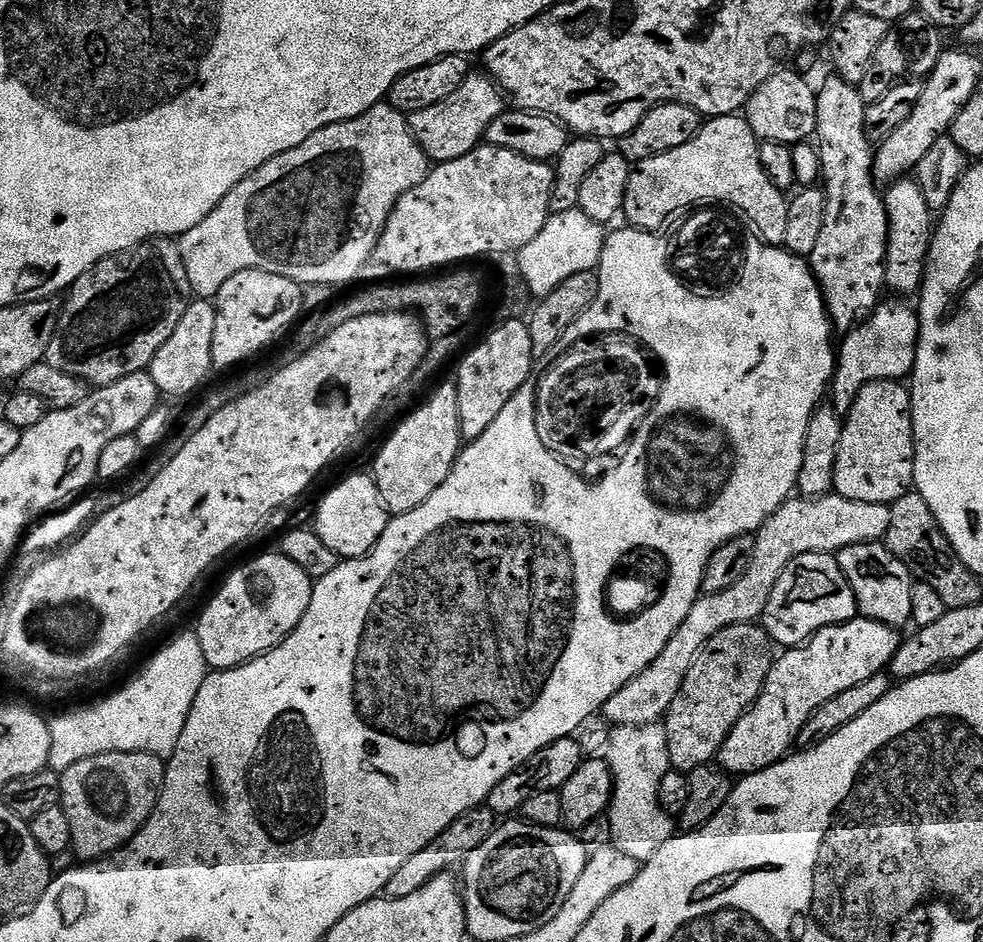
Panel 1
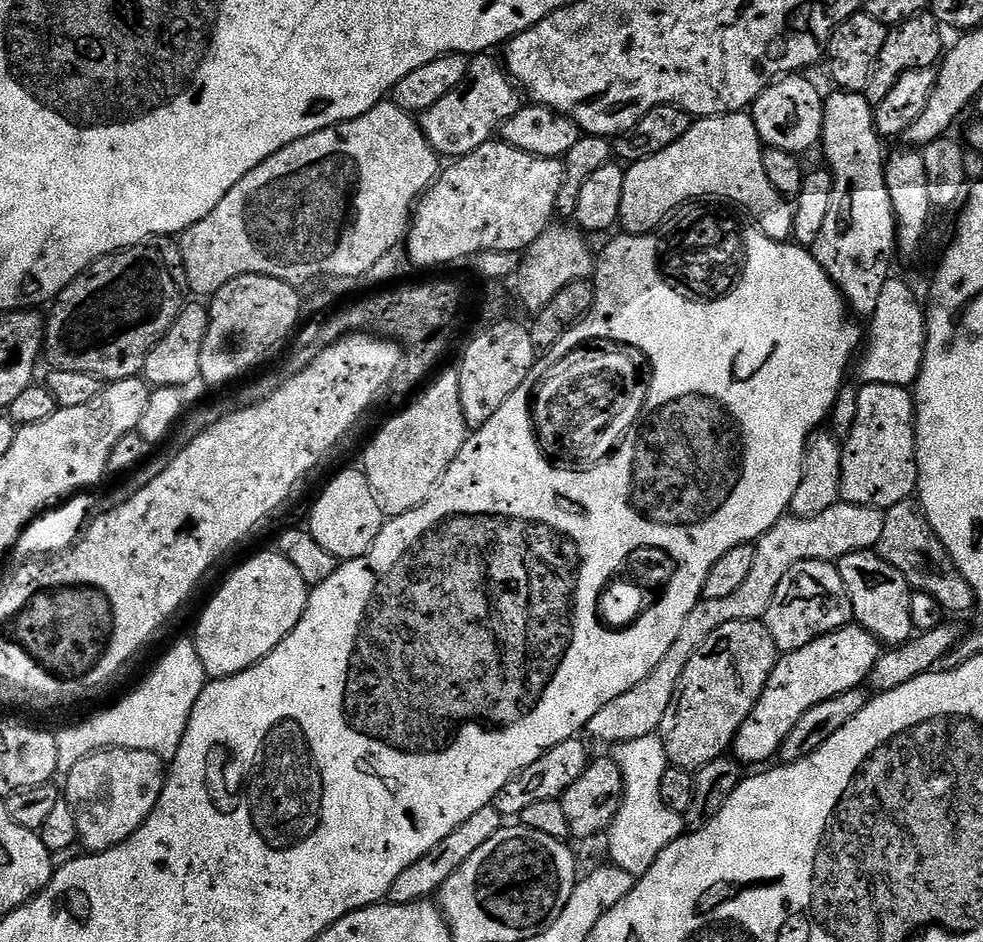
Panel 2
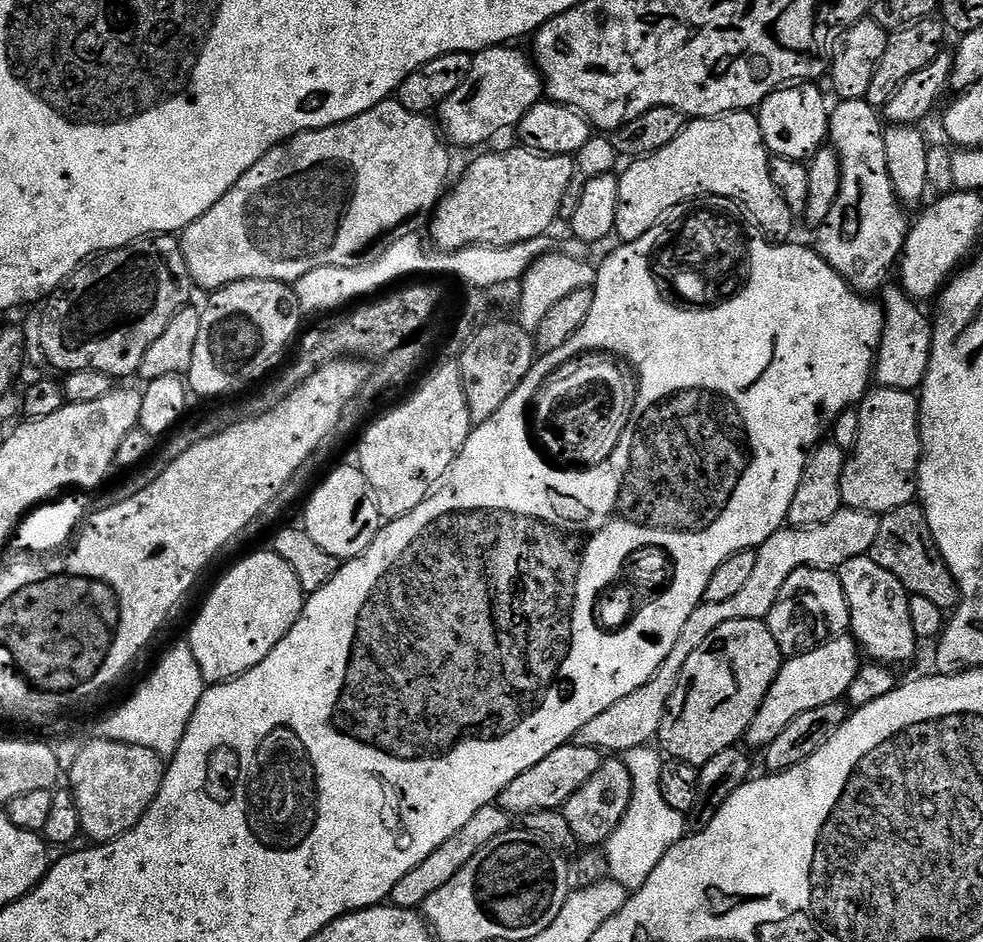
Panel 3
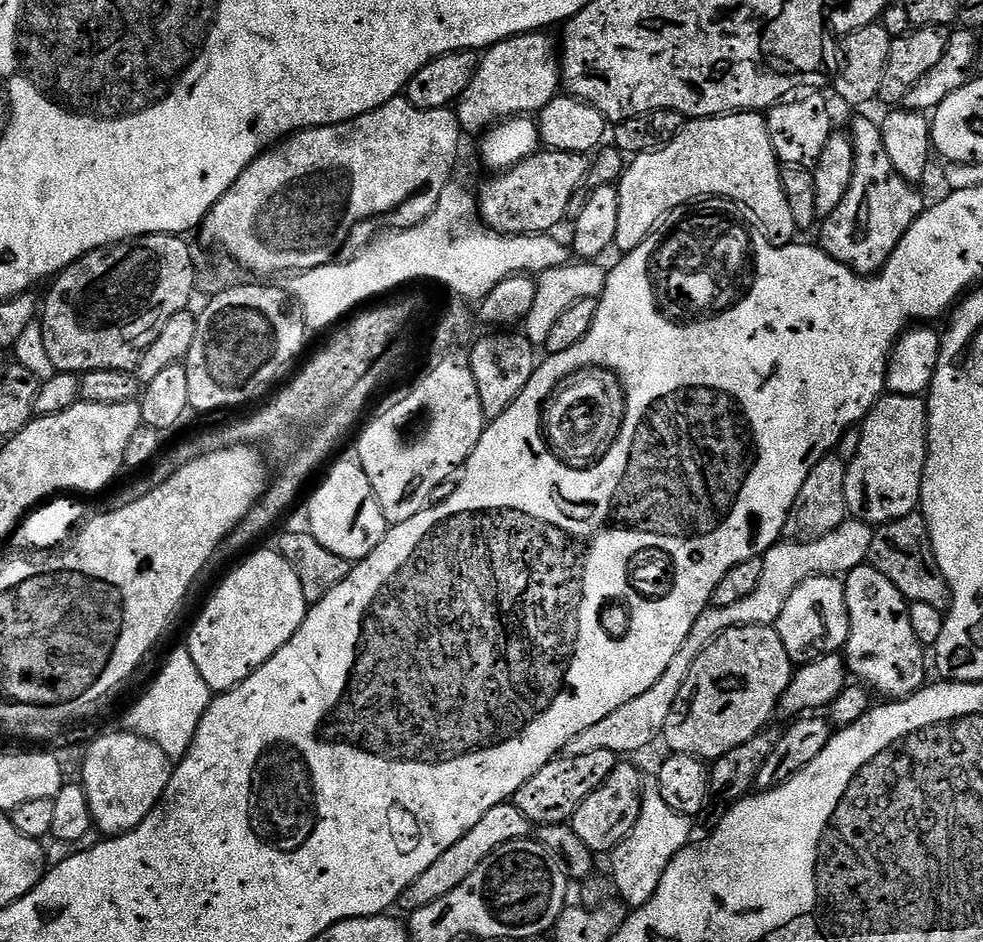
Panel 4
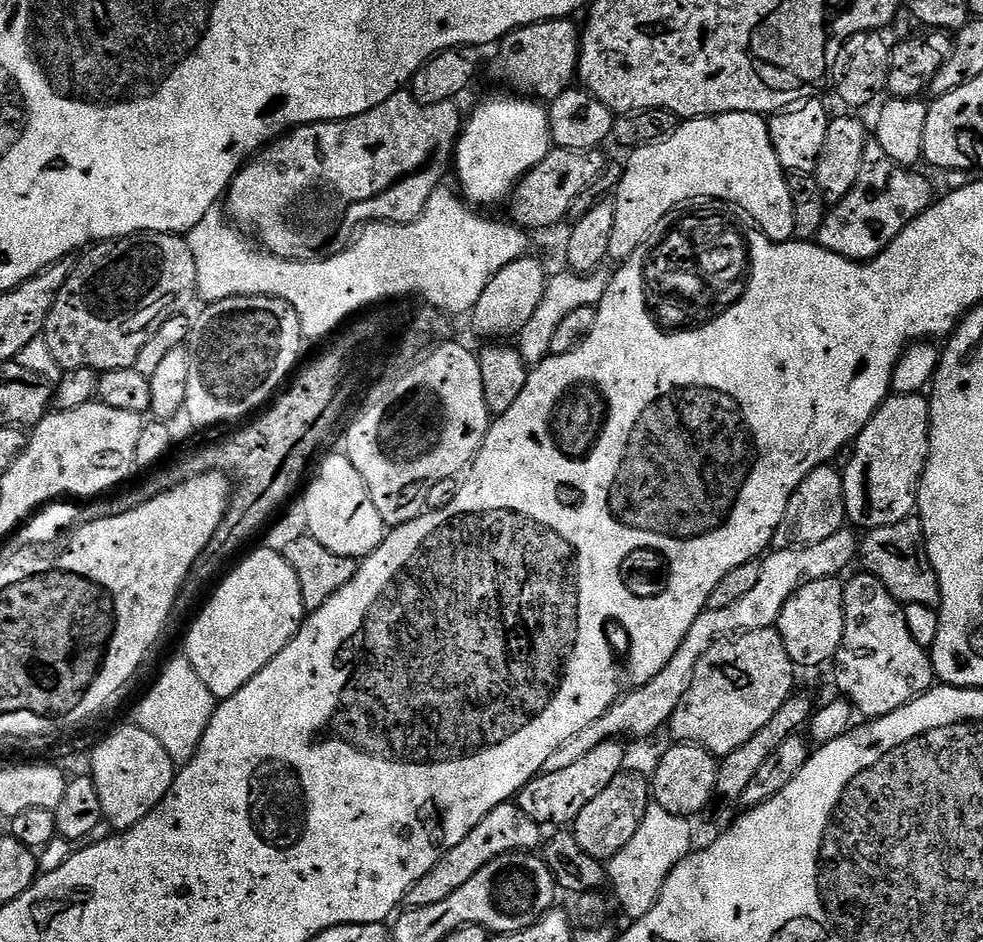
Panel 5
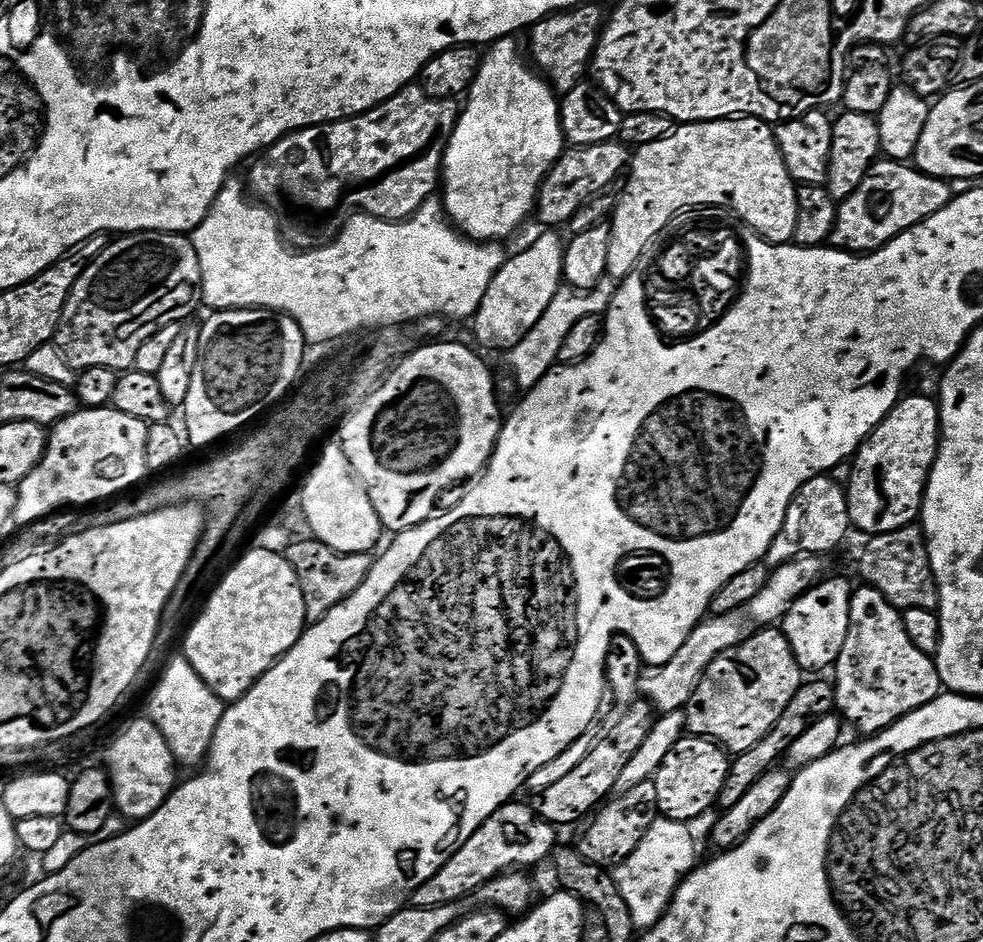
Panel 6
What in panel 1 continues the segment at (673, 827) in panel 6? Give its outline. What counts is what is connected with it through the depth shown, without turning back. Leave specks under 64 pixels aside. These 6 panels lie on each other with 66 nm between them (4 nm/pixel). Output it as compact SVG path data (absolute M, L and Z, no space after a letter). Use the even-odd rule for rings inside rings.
M659 723L647 724L641 728L613 727L611 731L608 736L606 759L612 771L612 806L606 815L612 831L612 844L618 850L622 850L622 854L630 854L630 858L643 862L658 854L658 850L662 850L662 846L674 834L673 817L667 816L658 802L658 786L672 768L666 730L663 723Z

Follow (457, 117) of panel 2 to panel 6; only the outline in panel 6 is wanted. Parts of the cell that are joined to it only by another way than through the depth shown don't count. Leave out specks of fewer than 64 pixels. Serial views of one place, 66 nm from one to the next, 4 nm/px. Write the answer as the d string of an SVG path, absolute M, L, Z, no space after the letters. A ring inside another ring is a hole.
M584 2L579 8L555 13L532 25L527 33L528 48L532 51L531 63L543 73L557 93L574 90L574 86L585 79L584 71L589 71L592 55L596 53L596 42L604 31L605 23L606 12L596 4Z

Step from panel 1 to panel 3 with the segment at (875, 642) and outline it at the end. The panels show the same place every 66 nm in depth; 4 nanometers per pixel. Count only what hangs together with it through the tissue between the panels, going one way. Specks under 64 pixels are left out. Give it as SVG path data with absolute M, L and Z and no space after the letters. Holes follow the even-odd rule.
M848 634L836 636L801 656L787 657L758 714L754 714L754 722L750 722L747 747L767 749L768 744L774 742L774 738L778 738L778 734L782 734L782 730L794 722L794 718L798 718L798 714L806 714L806 710L814 710L814 706L843 701L850 690L850 682L854 682L861 666L862 649Z

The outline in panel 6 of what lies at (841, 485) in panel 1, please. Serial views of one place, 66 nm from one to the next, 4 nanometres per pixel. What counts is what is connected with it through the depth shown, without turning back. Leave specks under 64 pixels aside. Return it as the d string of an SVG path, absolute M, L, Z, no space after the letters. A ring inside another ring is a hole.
M905 395L886 414L886 418L868 435L862 447L851 461L852 477L846 480L848 513L855 531L868 532L869 537L881 536L908 524L916 524L920 507L924 505L924 487L928 485L928 475L936 461L936 449L940 447L940 406L928 396Z

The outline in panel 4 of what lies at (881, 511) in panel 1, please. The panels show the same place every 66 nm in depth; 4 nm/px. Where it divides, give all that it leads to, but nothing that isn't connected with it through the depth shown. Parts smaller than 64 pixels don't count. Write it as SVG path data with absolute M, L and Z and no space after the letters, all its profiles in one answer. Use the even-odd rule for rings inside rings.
M849 518L843 520L838 527L830 530L817 540L803 542L778 542L764 553L762 557L762 578L758 578L758 586L742 602L734 602L734 606L725 608L708 607L706 611L694 622L690 634L686 634L686 642L682 642L682 650L674 654L670 666L666 666L666 674L646 690L646 694L638 694L638 698L630 698L626 706L618 706L614 714L602 718L590 726L590 730L582 730L582 734L574 734L570 742L565 746L563 755L581 756L582 754L594 754L594 750L610 750L617 754L623 752L640 752L643 748L651 746L655 740L659 741L664 735L666 718L670 718L670 710L674 706L674 698L678 698L678 690L682 690L682 682L686 682L686 674L690 672L690 666L698 654L702 654L710 641L721 636L731 628L741 628L747 624L775 625L776 620L782 614L782 606L786 606L786 598L794 594L797 586L808 576L835 576L846 574L854 570L859 564L865 563L870 554L870 542L872 541L873 525L865 520Z

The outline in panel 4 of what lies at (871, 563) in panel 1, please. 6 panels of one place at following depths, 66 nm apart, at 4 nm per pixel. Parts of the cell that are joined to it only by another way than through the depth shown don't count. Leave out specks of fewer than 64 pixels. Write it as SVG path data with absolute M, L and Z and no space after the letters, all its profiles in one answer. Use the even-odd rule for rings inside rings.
M859 564L843 577L846 606L848 607L848 643L842 649L846 668L859 683L867 686L877 697L889 701L903 700L925 687L925 645L918 642L910 626L909 601L872 564Z

